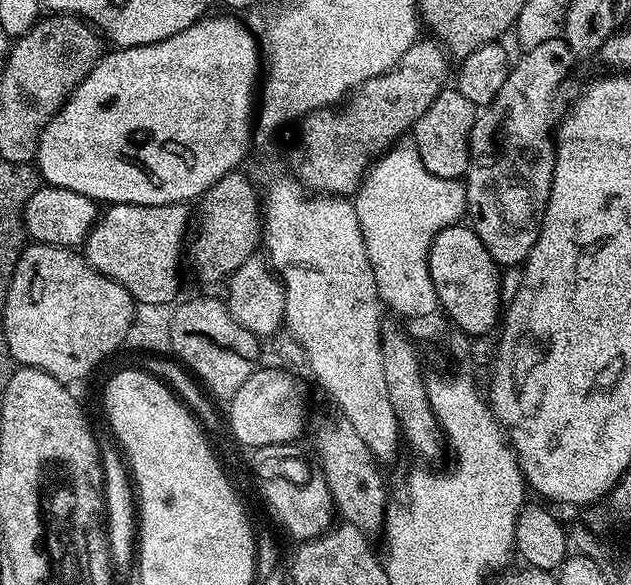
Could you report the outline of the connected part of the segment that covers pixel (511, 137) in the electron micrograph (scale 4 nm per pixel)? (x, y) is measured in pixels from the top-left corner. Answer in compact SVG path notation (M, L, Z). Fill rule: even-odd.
M556 38L549 42L541 42L537 46L526 49L522 53L524 56L517 59L511 65L511 71L505 78L505 86L501 86L497 98L493 98L491 104L486 105L476 115L475 125L471 131L471 164L467 167L467 175L465 183L467 186L467 209L466 215L469 217L470 227L474 228L477 238L481 238L481 242L485 242L485 246L489 250L489 254L500 266L519 266L526 261L527 255L533 250L533 246L539 237L539 227L543 224L543 218L547 215L547 203L549 202L549 190L553 186L553 170L555 169L555 138L557 129L563 123L569 100L563 97L563 91L567 88L567 83L571 80L571 71L577 64L577 57L571 52L571 48L567 45L567 41L563 38Z

